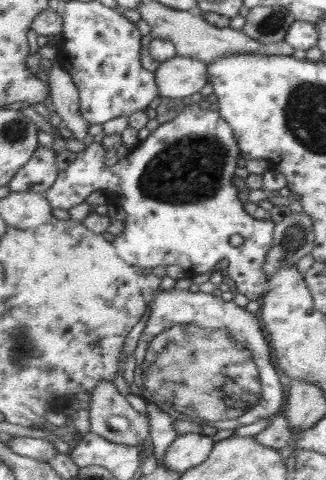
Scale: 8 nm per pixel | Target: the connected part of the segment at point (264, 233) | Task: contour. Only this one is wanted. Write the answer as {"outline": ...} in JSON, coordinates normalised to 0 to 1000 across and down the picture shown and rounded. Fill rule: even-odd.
{"outline":[[[586,213],[552,227],[537,248],[488,258],[448,290],[396,315],[387,329],[362,333],[350,344],[316,342],[325,315],[313,298],[279,294],[261,313],[233,319],[230,335],[190,354],[163,385],[132,402],[160,435],[181,431],[212,440],[258,423],[279,400],[301,394],[322,400],[340,396],[340,402],[353,402],[362,427],[390,446],[377,483],[353,492],[344,504],[359,531],[383,548],[439,560],[482,552],[549,552],[577,577],[656,569],[666,579],[721,585],[730,608],[770,627],[810,615],[822,604],[822,579],[804,556],[816,527],[831,519],[834,485],[850,465],[834,456],[782,456],[755,442],[733,417],[715,367],[739,319],[709,263],[669,231],[617,227],[607,217]],[[712,490],[745,494],[733,515],[715,515],[702,504]]]}

